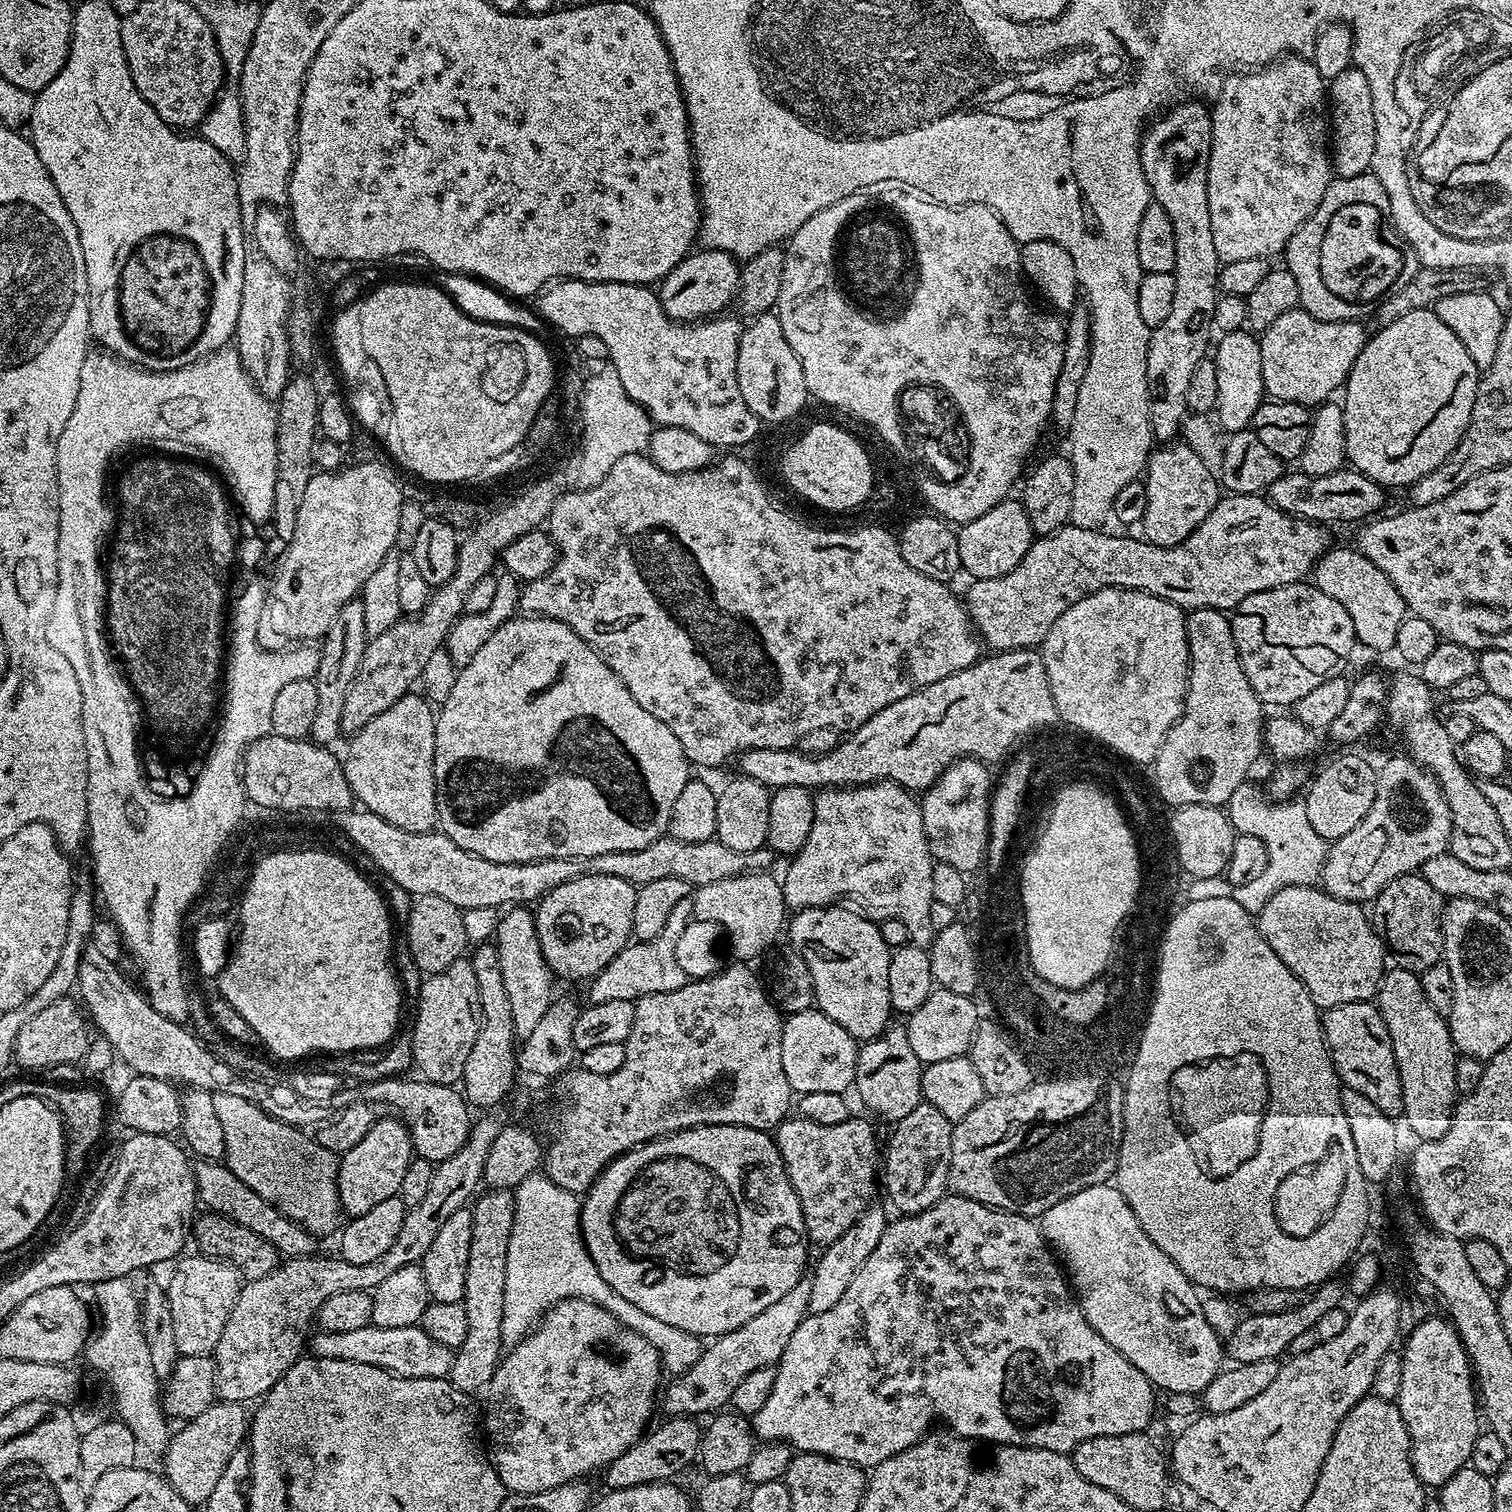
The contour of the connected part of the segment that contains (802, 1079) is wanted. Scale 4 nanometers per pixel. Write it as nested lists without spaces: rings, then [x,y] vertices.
[[[810,1007],[804,1012],[791,1013],[784,1020],[782,1030],[782,1070],[786,1070],[786,1082],[790,1082],[793,1093],[830,1090],[841,1094],[853,1087],[856,1079],[856,1054],[858,1042],[849,1032],[842,1030],[838,1022],[834,1022],[825,1012]]]

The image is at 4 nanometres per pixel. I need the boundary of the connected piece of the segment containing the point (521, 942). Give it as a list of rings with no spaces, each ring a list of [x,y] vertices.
[[[524,906],[509,907],[499,917],[494,946],[502,966],[502,980],[506,982],[506,995],[510,997],[510,1018],[514,1022],[516,1035],[523,1038],[534,1034],[534,1029],[554,999],[554,977],[538,942],[535,915]]]

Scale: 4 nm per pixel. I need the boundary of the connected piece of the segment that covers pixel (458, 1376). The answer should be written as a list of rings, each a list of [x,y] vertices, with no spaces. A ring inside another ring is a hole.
[[[488,1190],[485,1193],[471,1205],[472,1241],[466,1270],[466,1294],[462,1301],[470,1330],[466,1330],[462,1346],[455,1349],[456,1357],[447,1377],[454,1387],[469,1394],[483,1393],[487,1389],[506,1348],[502,1342],[502,1302],[506,1298],[506,1250],[514,1226],[516,1202],[508,1190]]]

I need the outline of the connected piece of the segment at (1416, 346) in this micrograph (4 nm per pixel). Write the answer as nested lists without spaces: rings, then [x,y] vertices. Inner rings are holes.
[[[1432,308],[1402,314],[1398,322],[1373,331],[1342,389],[1347,463],[1389,489],[1403,489],[1418,482],[1418,478],[1442,466],[1464,437],[1481,375],[1482,370],[1474,366],[1474,358],[1466,354],[1466,346],[1458,342],[1458,334],[1445,326]]]

